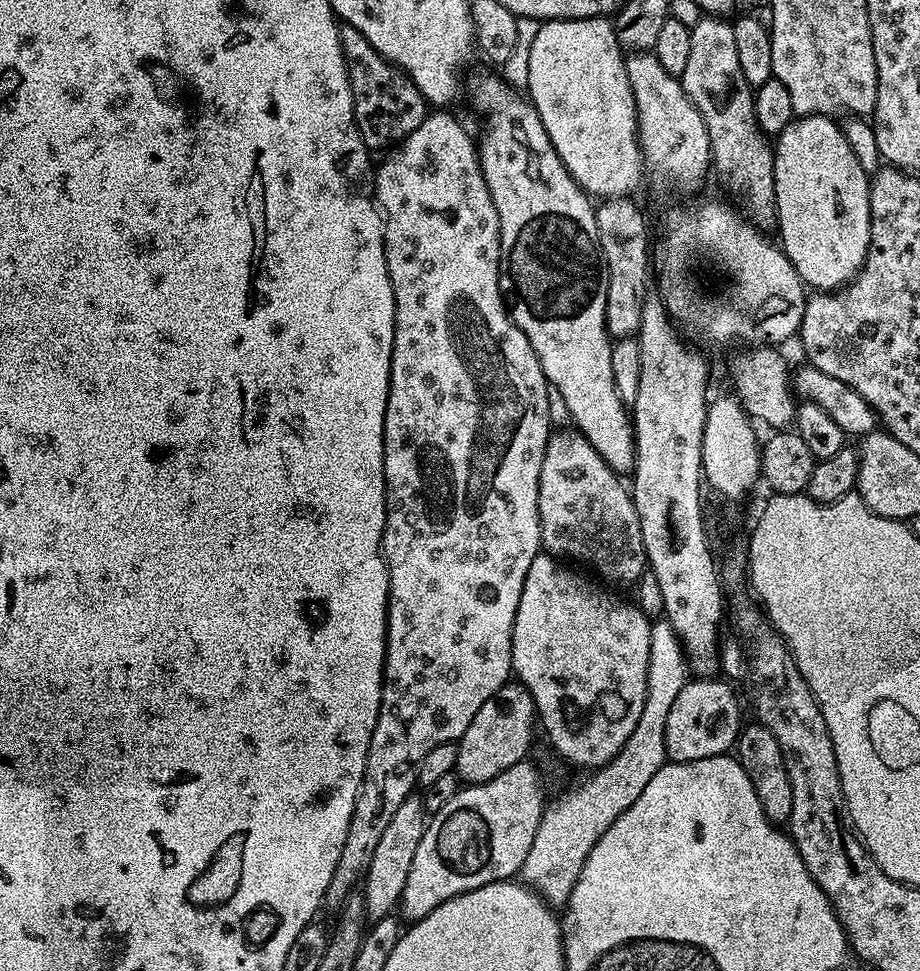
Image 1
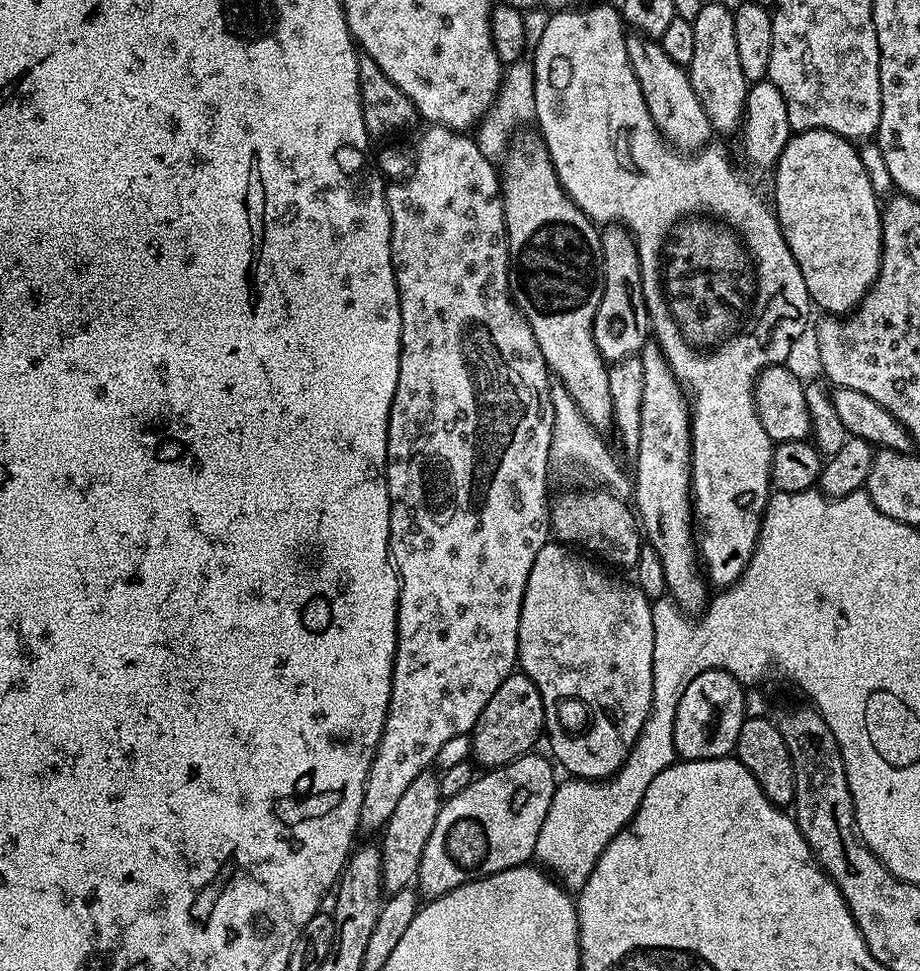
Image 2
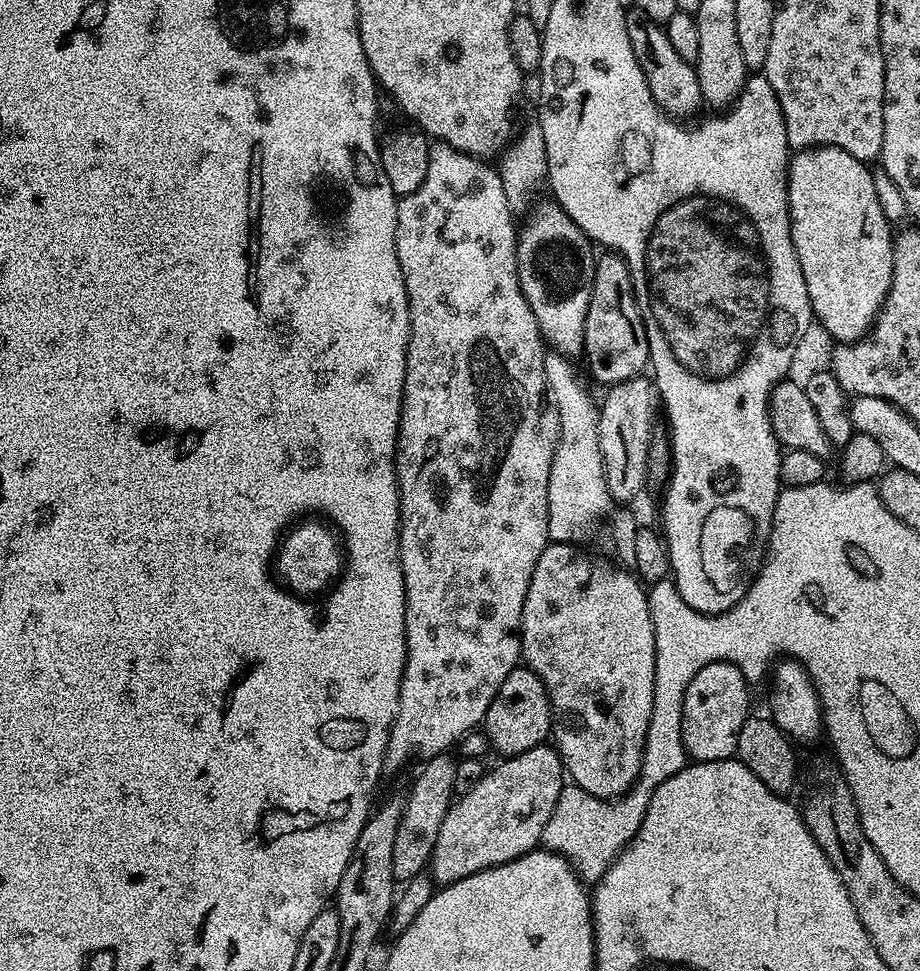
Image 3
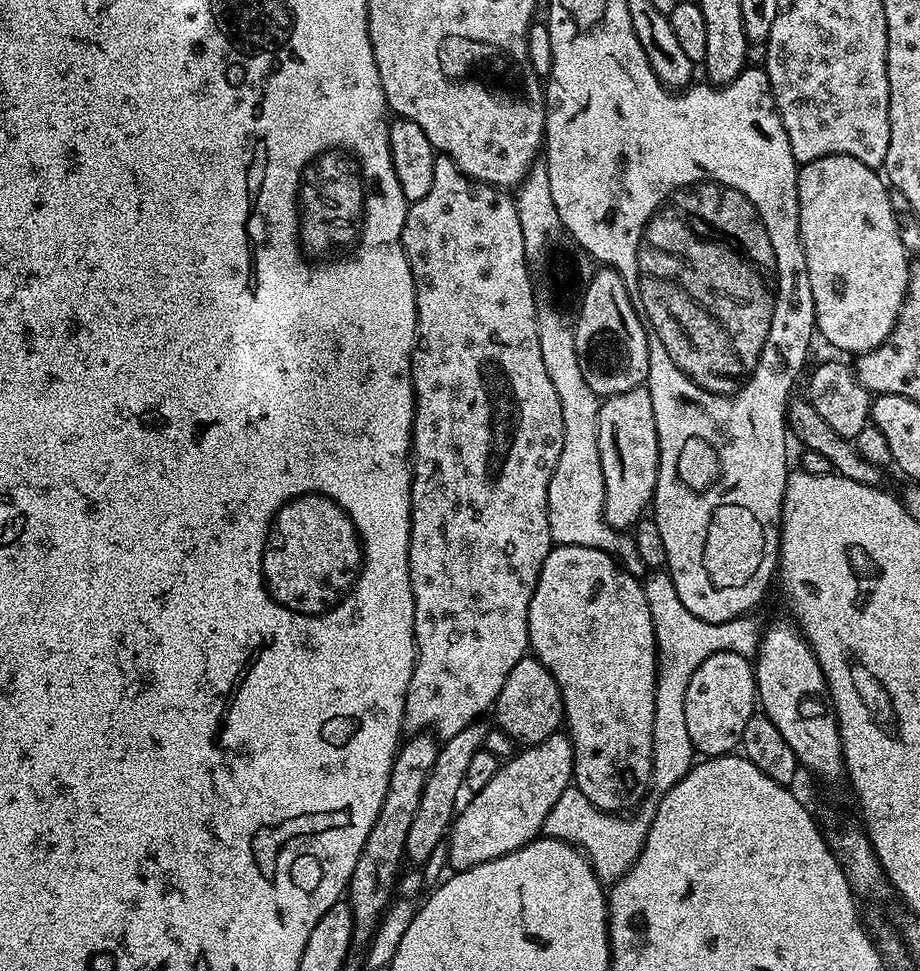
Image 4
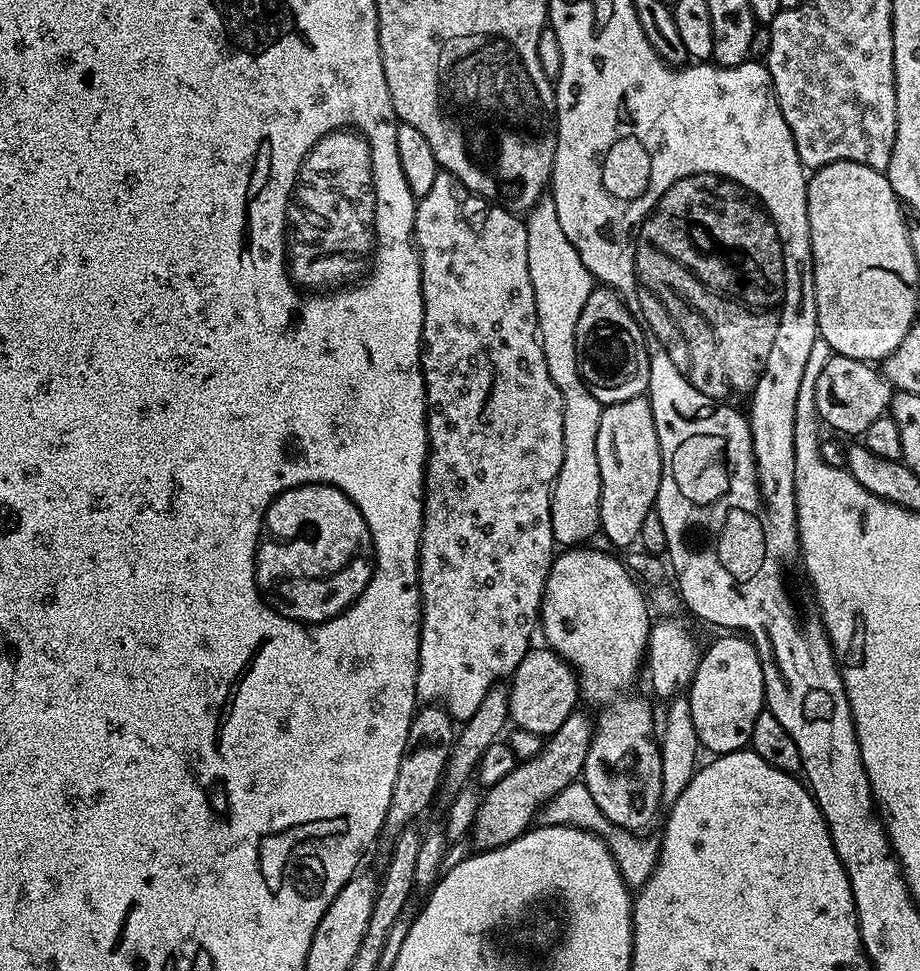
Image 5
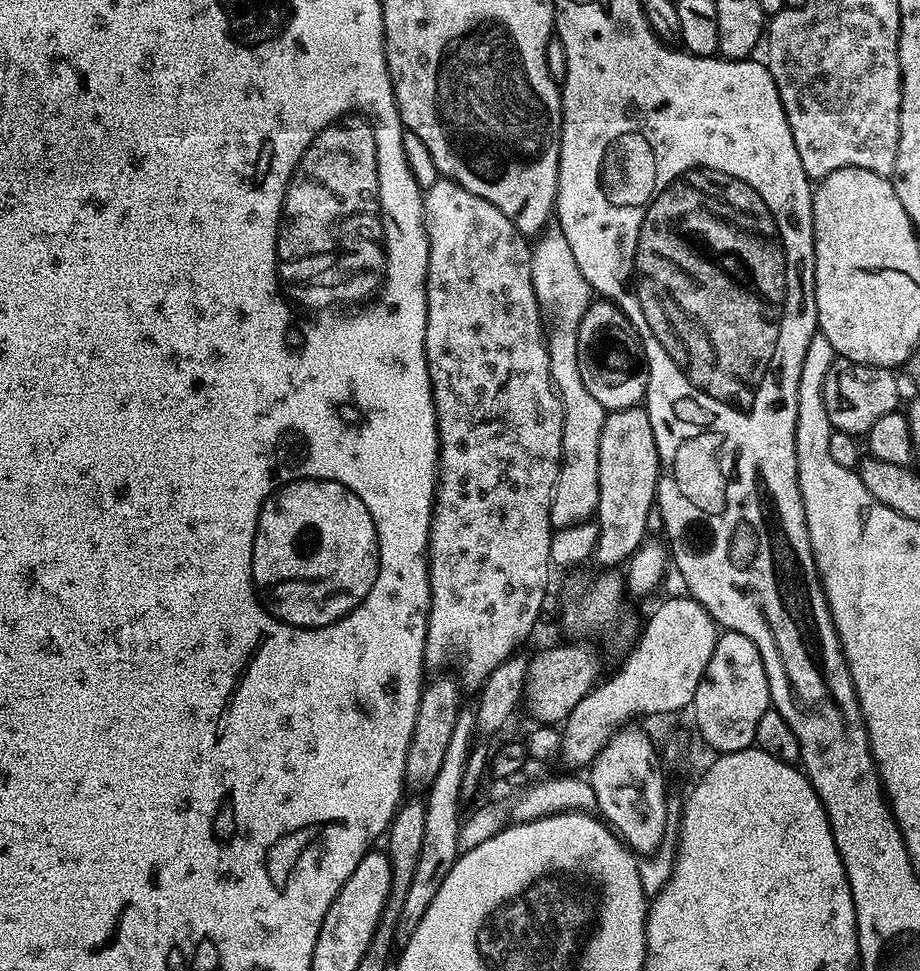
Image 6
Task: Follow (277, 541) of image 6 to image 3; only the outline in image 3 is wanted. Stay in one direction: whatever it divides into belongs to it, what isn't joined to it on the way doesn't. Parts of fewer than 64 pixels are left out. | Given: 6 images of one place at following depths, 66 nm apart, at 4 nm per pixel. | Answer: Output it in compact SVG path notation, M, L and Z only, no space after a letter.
M304 518L289 527L274 557L274 572L279 583L301 598L316 598L316 595L327 593L340 579L345 567L346 553L337 529L320 518Z

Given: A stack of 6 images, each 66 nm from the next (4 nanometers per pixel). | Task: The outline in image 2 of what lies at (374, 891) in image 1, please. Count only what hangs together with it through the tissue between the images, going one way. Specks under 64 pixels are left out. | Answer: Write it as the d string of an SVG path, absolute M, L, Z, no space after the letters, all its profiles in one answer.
M430 770L418 774L402 794L397 809L391 814L380 836L383 886L387 893L398 892L415 881L418 866L421 865L422 851L425 850L426 839L430 838L430 833L434 830L441 803L439 777Z

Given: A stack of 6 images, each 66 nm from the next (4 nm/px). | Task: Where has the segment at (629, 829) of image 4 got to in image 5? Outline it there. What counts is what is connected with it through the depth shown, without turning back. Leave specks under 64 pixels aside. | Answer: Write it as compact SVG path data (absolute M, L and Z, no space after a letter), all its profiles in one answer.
M573 782L568 784L558 794L550 797L544 807L538 813L538 820L541 825L553 828L562 826L563 828L583 828L586 832L592 832L604 842L608 847L608 853L611 854L618 870L622 874L625 884L629 886L639 886L648 879L656 866L657 849L640 841L639 835L633 834L627 828L620 828L616 824L610 823L598 810L594 798L590 798L590 790L586 790L583 782Z

